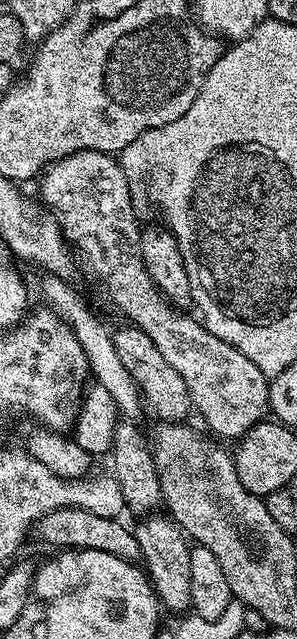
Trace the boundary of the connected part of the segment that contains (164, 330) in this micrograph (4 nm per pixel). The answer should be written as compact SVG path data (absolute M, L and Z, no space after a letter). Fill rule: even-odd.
M98 150L74 152L52 163L39 175L39 182L41 198L39 201L55 214L60 224L60 231L64 233L64 239L78 255L82 270L85 270L94 281L100 282L105 296L112 301L112 306L118 313L125 314L128 317L125 319L131 325L142 328L142 332L146 332L146 336L154 340L158 352L162 352L162 357L176 369L178 376L182 376L183 382L186 383L186 392L190 392L192 410L200 413L201 420L213 430L211 433L217 439L239 440L248 430L265 421L269 413L270 380L262 372L262 368L258 368L258 364L252 363L248 357L242 356L238 348L226 344L226 340L218 340L218 336L214 336L214 332L205 328L199 317L192 315L191 318L188 312L167 302L160 295L159 288L152 282L148 265L142 260L140 243L142 226L141 223L136 223L136 210L132 207L134 192L119 161L113 155L103 154Z

